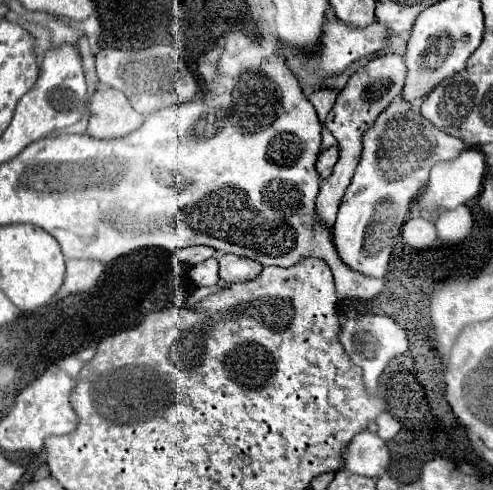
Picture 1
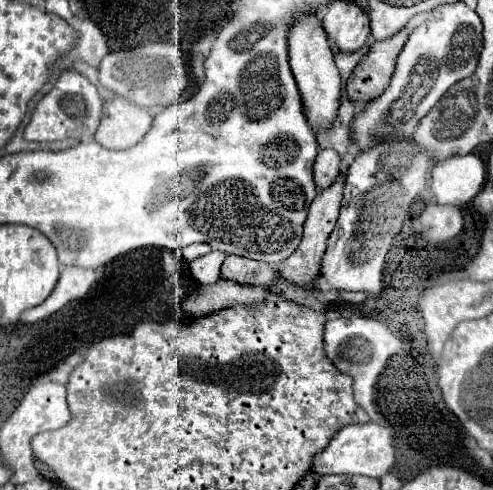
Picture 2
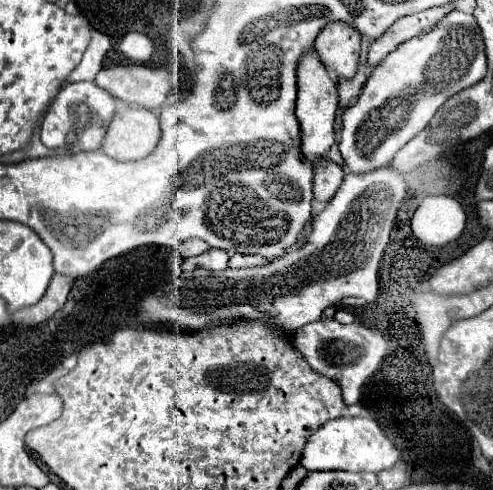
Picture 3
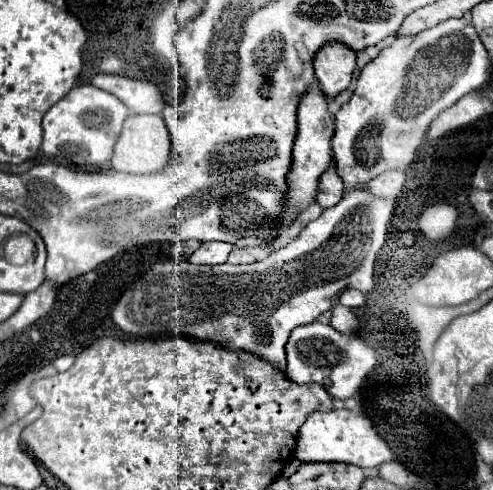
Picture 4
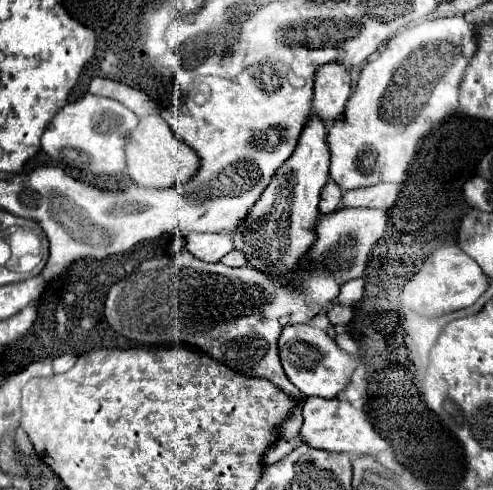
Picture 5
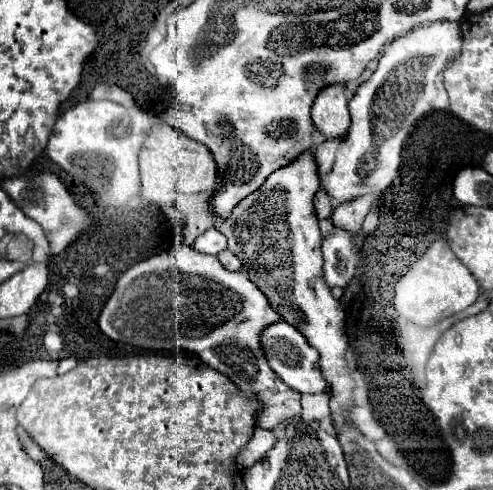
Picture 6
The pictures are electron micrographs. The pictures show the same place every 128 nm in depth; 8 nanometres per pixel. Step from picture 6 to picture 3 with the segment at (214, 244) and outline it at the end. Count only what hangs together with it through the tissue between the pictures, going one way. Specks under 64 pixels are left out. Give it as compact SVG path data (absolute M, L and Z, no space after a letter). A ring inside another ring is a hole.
M210 248L208 252L184 260L184 270L190 272L194 268L204 268L204 270L224 270L228 266L228 252L226 250L214 250Z

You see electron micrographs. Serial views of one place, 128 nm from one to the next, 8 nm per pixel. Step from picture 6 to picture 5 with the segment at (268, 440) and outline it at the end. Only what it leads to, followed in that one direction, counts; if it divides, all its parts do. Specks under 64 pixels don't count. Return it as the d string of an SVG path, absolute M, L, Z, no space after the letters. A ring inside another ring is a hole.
M280 438L266 454L264 454L264 464L276 464L280 462L284 456L288 456L288 452L292 452L294 442L288 442L284 438Z

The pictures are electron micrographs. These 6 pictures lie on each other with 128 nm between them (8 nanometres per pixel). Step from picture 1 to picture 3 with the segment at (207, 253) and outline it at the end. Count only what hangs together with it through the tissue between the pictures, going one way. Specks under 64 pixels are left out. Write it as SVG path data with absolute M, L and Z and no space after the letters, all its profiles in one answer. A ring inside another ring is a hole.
M186 240L182 246L180 246L180 256L182 258L190 258L190 256L196 256L196 254L202 254L202 252L206 252L210 246L206 244L206 242L202 242L202 240Z

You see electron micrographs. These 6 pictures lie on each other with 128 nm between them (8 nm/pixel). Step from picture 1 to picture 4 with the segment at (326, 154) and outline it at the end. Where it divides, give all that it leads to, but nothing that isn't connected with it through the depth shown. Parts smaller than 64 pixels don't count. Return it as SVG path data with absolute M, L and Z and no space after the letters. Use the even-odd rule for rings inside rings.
M326 170L320 176L320 182L318 182L316 202L322 208L330 208L330 206L334 206L334 204L340 202L342 194L344 194L344 182L340 180L340 176L336 176L334 170Z

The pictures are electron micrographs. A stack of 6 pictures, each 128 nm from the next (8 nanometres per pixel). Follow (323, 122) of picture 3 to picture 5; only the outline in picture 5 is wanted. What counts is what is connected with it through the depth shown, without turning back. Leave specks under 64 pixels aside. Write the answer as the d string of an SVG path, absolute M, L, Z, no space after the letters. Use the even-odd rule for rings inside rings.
M312 112L304 124L298 146L288 162L274 174L270 186L254 204L246 220L234 234L234 246L246 256L248 264L270 274L286 278L294 272L298 260L308 252L314 242L314 224L318 222L320 190L328 182L328 144L326 124L316 120Z

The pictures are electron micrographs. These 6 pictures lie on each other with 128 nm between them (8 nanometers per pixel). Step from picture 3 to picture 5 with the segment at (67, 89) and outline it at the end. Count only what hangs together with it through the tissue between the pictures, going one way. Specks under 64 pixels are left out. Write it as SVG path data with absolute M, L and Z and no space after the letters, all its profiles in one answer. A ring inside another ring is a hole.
M84 94L80 100L66 104L50 120L48 128L42 134L42 150L68 166L88 170L92 174L104 174L122 178L126 176L124 162L124 142L126 132L118 128L136 128L138 118L120 102L96 94Z

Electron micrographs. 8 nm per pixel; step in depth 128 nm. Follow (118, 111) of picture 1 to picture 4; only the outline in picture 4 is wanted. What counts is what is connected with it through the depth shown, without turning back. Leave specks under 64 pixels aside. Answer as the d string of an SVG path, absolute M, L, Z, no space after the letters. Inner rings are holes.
M130 114L122 126L122 132L114 146L112 166L122 172L148 174L162 170L170 160L170 134L162 116L154 114Z

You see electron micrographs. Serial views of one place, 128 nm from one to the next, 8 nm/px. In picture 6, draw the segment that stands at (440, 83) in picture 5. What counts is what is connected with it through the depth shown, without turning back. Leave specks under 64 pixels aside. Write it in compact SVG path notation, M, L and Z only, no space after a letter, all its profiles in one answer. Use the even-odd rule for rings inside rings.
M434 22L396 38L380 56L376 72L356 88L350 100L350 128L344 140L326 140L316 148L322 188L340 204L358 196L386 190L402 166L402 150L410 130L434 110L448 110L444 70L460 54L460 22Z

